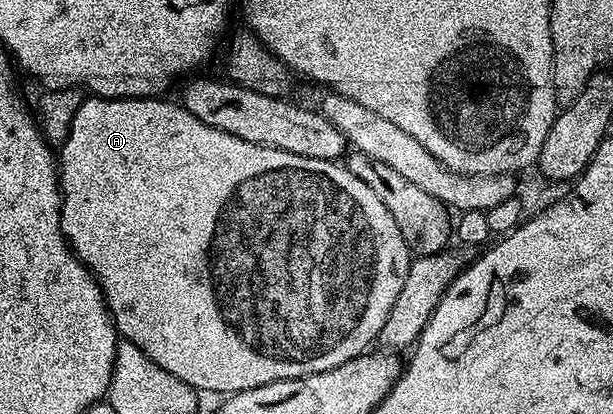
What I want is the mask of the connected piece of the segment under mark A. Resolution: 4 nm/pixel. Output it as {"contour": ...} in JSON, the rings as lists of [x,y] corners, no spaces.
{"contour":[[[85,98],[71,122],[70,133],[67,134],[65,144],[60,145],[59,148],[59,183],[61,185],[61,229],[75,255],[97,279],[97,285],[101,287],[101,293],[105,296],[105,304],[109,308],[109,315],[113,317],[113,326],[117,329],[120,339],[133,342],[135,346],[141,348],[143,354],[151,362],[158,364],[168,374],[181,379],[187,386],[196,389],[201,394],[204,392],[232,394],[258,388],[276,380],[294,380],[300,376],[319,374],[323,370],[343,366],[343,362],[362,355],[376,341],[387,322],[387,314],[391,314],[391,306],[395,306],[395,298],[399,298],[399,290],[403,290],[403,278],[407,278],[411,253],[407,242],[403,242],[403,234],[399,234],[399,226],[395,226],[395,218],[391,218],[391,210],[387,210],[387,206],[379,202],[377,195],[360,178],[355,178],[355,174],[351,174],[344,163],[319,158],[303,158],[287,150],[275,150],[264,148],[262,144],[255,142],[243,142],[243,138],[235,138],[235,134],[227,134],[223,130],[215,130],[215,126],[207,126],[207,122],[199,122],[195,114],[188,112],[180,103],[172,104],[169,98],[144,100]]]}

